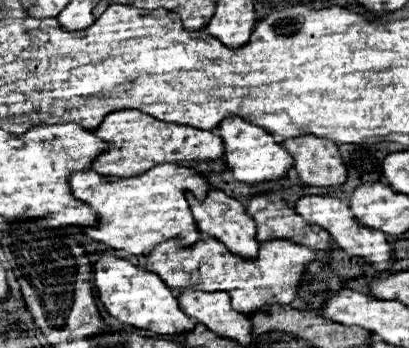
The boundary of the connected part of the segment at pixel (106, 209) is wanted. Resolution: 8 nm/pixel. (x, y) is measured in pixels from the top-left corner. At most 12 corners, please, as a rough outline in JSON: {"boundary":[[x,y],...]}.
{"boundary":[[158,164],[132,178],[74,172],[70,188],[100,216],[86,236],[146,254],[200,240],[186,192],[196,168]]}

